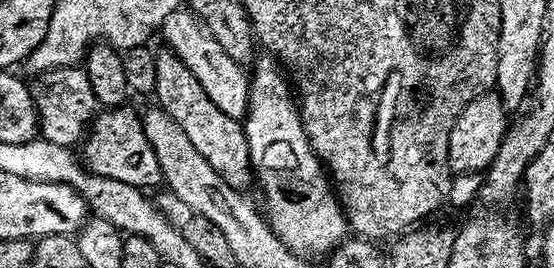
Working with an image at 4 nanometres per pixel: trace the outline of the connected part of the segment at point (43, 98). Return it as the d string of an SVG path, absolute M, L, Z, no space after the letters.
M80 65L55 67L53 71L39 72L35 79L36 84L32 83L30 90L43 138L65 145L74 144L75 139L83 140L98 115L98 102L85 68Z

